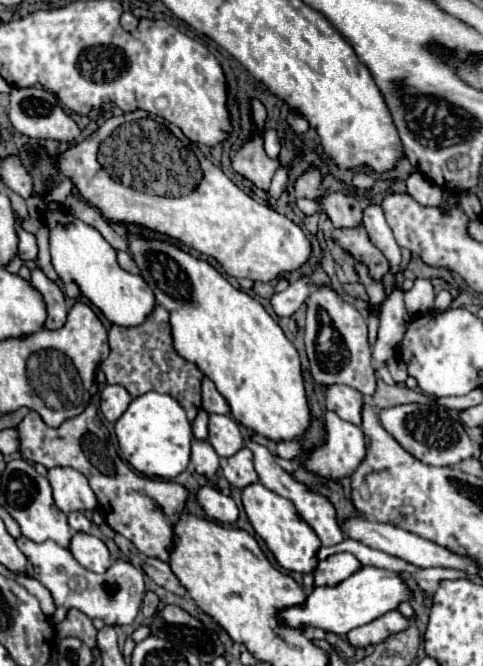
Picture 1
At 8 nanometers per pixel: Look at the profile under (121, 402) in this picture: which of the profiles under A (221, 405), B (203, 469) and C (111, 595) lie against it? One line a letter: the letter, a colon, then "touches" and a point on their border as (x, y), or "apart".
A: apart
B: apart
C: apart

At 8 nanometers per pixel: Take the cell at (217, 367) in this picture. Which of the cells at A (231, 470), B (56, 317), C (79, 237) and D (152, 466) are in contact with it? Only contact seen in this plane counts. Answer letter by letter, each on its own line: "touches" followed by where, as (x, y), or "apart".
A: apart
B: apart
C: touches (149, 287)
D: apart

